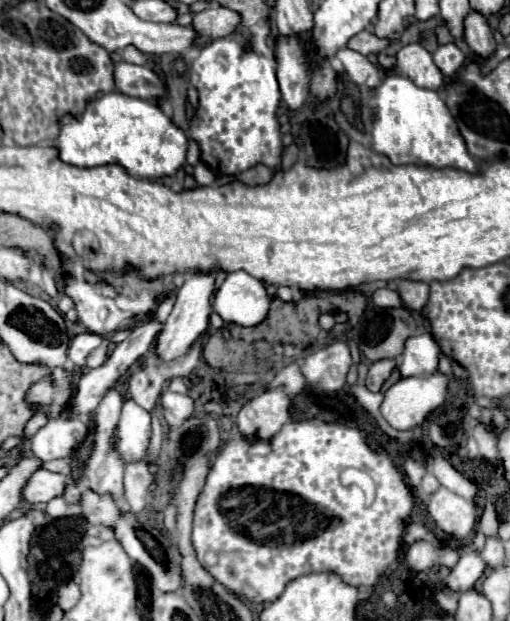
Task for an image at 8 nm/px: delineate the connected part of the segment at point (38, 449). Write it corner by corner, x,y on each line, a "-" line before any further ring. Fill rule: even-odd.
59,417
47,421
35,437
31,437
31,455
41,461
67,457
87,437
89,425
79,417

